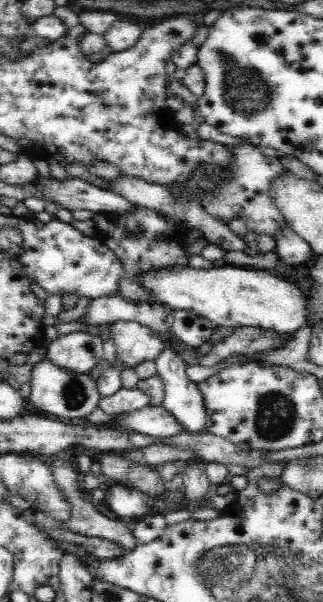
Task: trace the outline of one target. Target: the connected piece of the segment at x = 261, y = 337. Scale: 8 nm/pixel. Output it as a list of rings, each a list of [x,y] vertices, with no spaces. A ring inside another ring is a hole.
[[[240,327],[235,329],[232,336],[219,342],[197,364],[212,367],[229,356],[243,354],[252,356],[265,350],[277,350],[285,346],[284,334],[265,331],[258,327]]]

